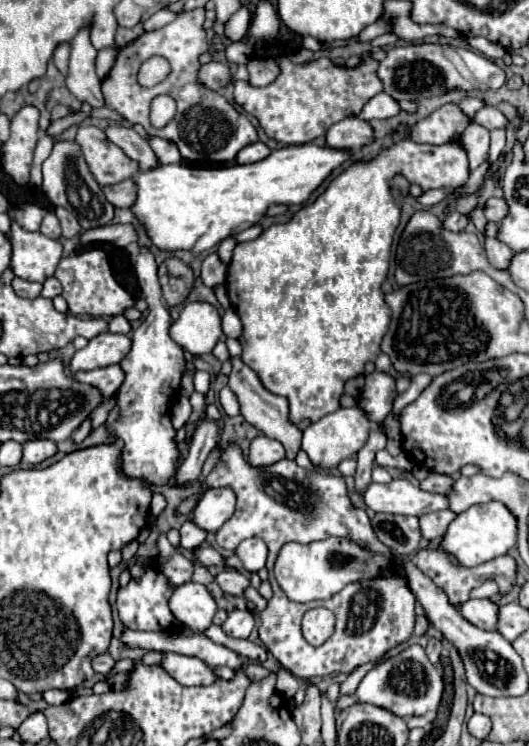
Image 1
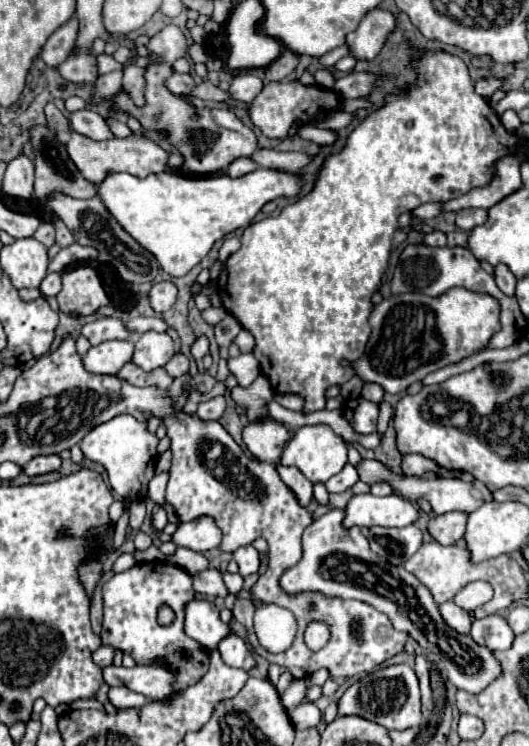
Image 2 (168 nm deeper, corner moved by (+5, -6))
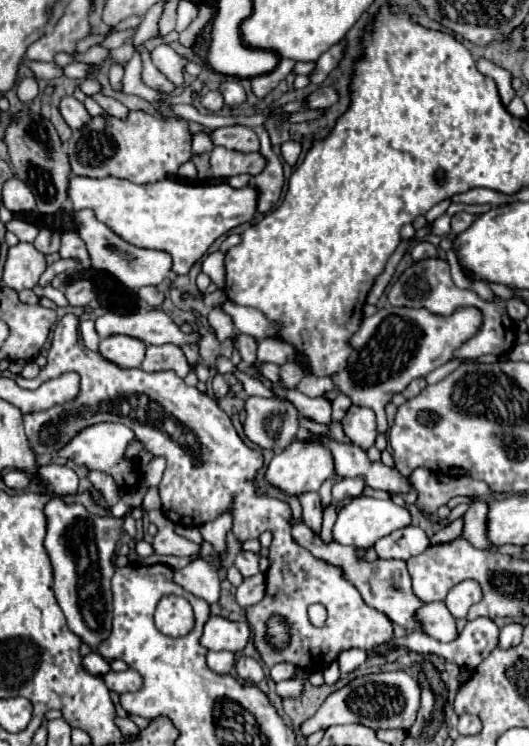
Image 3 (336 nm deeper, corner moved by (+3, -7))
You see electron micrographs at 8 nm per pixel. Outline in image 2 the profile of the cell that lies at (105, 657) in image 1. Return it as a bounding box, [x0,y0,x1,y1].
[104,665,174,701]

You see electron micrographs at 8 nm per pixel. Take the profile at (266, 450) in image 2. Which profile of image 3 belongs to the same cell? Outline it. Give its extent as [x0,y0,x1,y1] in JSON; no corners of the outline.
[244,396,298,448]

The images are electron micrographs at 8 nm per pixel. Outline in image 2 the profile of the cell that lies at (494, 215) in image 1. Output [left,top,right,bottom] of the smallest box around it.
[456,209,488,231]

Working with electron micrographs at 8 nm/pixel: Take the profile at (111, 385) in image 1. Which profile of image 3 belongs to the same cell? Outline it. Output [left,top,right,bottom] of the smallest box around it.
[140,344,190,378]

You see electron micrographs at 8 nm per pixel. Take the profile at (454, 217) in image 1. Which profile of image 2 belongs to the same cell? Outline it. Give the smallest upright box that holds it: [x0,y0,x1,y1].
[422,231,446,247]

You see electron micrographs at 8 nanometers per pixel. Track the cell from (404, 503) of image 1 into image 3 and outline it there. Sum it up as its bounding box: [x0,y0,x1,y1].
[332,496,412,550]

